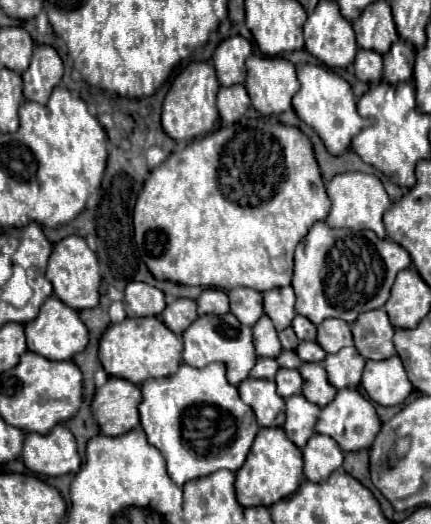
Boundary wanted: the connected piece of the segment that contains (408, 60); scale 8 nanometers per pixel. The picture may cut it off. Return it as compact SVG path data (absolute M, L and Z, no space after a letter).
M397 41L383 55L383 61L385 61L385 77L389 77L389 81L409 81L413 75L415 47L407 41Z

